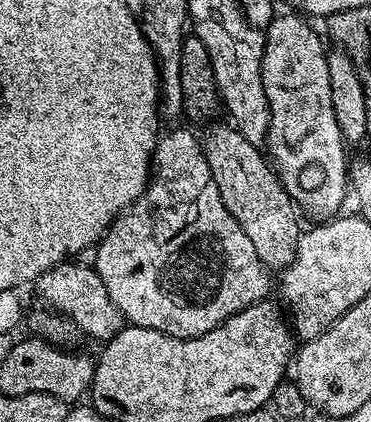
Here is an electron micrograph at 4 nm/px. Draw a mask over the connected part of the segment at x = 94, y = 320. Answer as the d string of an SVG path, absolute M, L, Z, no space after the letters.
M65 262L55 264L50 270L46 270L34 281L34 289L41 296L43 303L69 318L84 331L85 337L92 336L99 342L107 342L115 338L124 327L126 321L118 306L106 294L106 286L102 286L102 278L96 273L95 267L80 262Z

